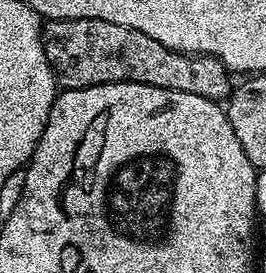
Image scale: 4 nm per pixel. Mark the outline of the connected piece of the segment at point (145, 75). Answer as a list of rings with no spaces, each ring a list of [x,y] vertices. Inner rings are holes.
[[[77,18],[76,20],[49,20],[43,24],[43,49],[45,58],[55,75],[55,83],[60,89],[88,88],[98,84],[144,84],[165,90],[181,90],[185,94],[197,94],[223,102],[229,96],[229,73],[227,67],[216,56],[204,56],[189,52],[178,52],[153,38],[125,26],[113,26],[113,22]]]

